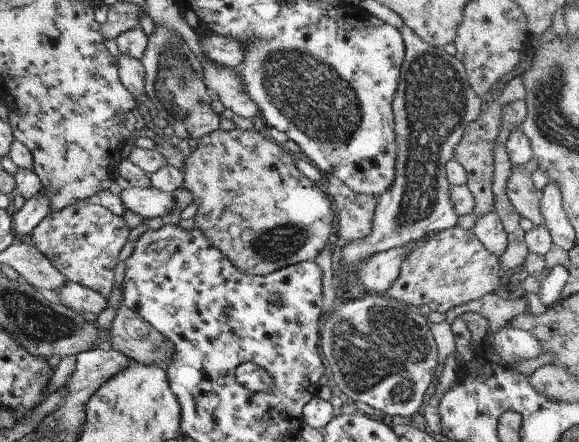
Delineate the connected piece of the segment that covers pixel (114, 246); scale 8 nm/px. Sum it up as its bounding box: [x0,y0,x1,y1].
[30,201,129,300]

